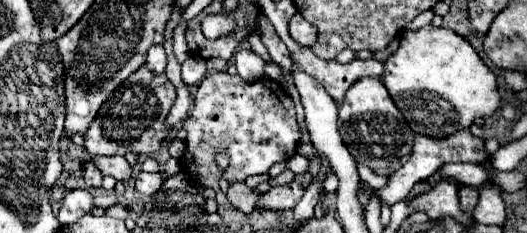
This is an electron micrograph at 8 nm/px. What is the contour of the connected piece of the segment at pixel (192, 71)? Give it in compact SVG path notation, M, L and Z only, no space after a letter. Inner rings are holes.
M190 54L182 64L182 82L188 86L198 84L206 76L206 60Z

